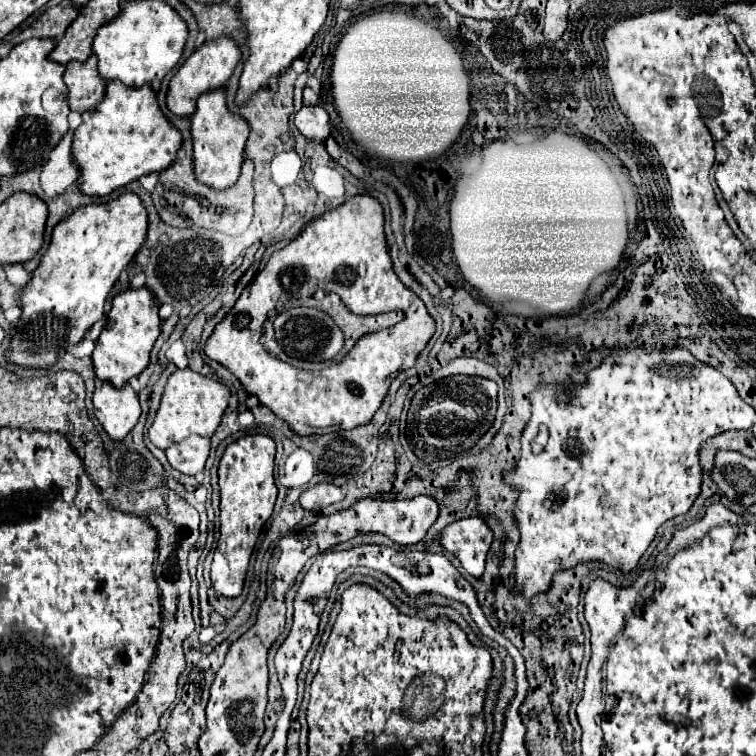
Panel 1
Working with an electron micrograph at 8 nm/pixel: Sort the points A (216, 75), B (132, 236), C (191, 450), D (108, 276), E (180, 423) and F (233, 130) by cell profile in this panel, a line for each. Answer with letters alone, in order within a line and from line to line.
A
B D
C
E
F

